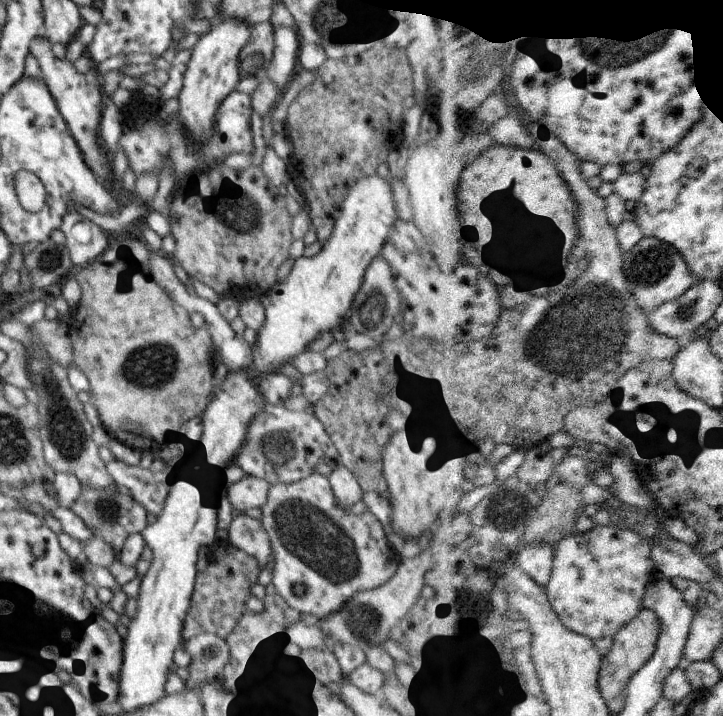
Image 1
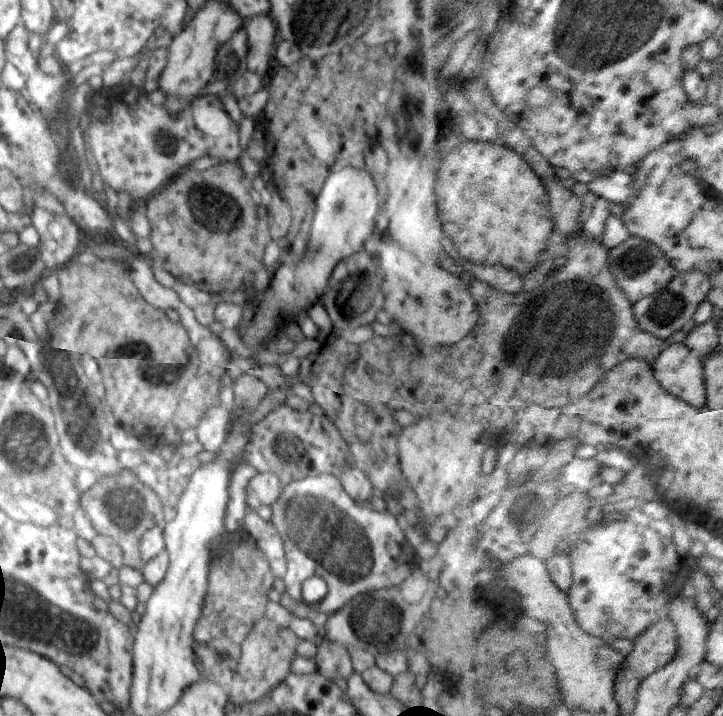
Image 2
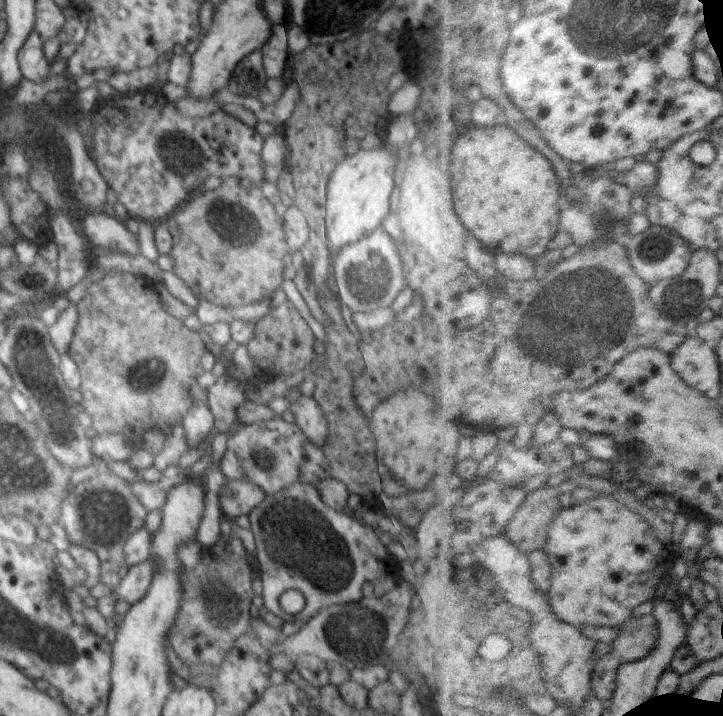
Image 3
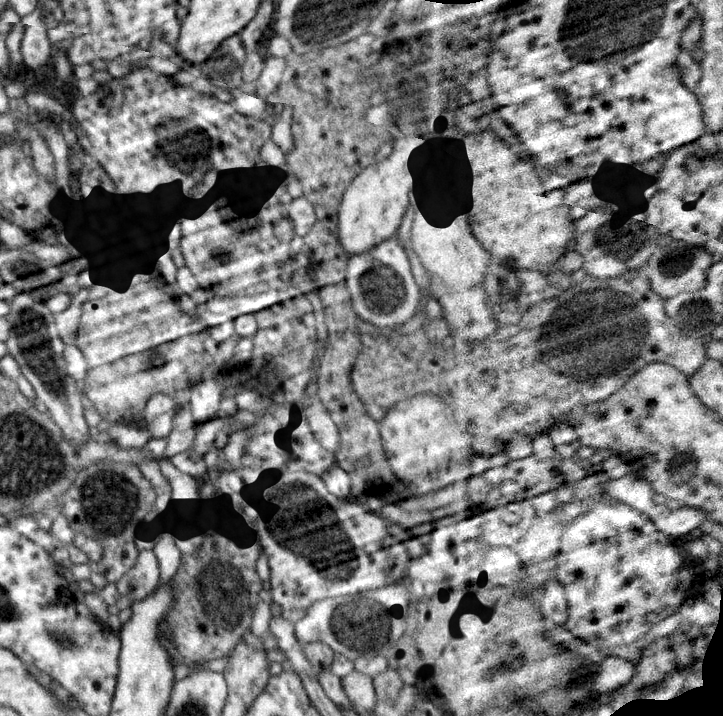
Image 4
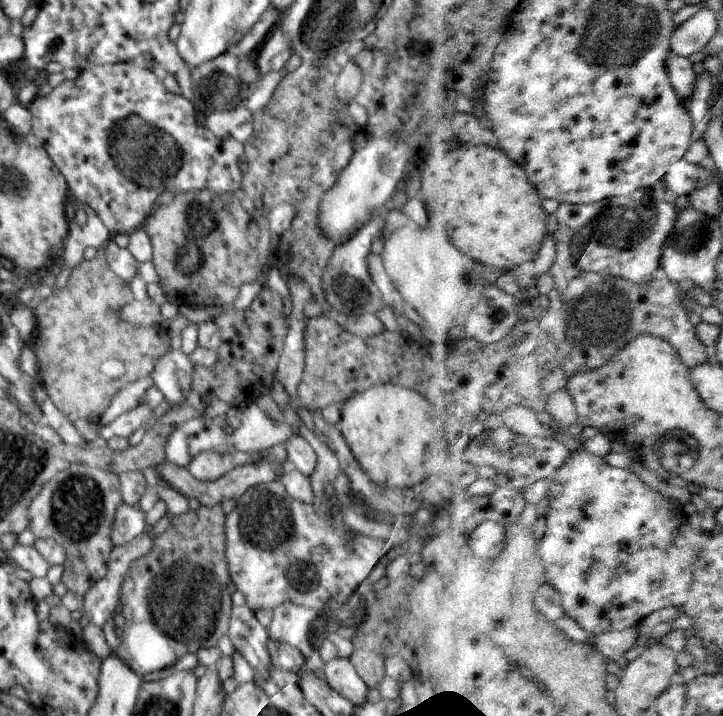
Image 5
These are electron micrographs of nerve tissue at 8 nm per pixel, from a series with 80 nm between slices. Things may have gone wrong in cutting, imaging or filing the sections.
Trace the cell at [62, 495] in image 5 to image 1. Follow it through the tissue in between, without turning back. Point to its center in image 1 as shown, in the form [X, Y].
[113, 513]

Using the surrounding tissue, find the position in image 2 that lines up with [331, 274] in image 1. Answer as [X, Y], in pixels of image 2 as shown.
[312, 273]

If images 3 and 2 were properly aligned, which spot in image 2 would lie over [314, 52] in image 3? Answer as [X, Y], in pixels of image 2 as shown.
[298, 64]

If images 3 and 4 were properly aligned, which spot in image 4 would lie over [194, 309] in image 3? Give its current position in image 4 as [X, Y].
[204, 300]

